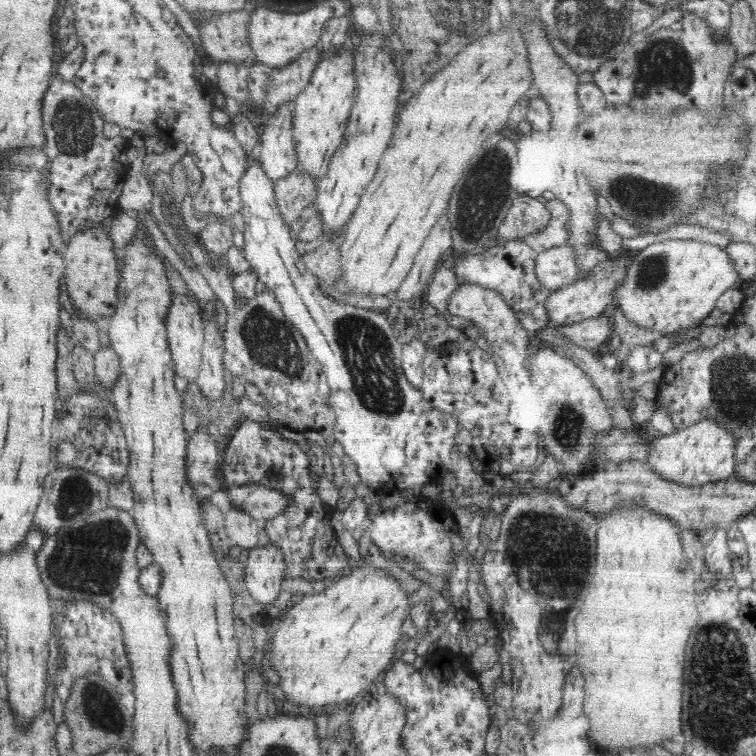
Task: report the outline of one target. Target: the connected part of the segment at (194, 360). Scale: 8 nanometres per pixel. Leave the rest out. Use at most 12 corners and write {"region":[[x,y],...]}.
{"region":[[173,294],[166,334],[175,374],[197,378],[204,346],[199,301]]}

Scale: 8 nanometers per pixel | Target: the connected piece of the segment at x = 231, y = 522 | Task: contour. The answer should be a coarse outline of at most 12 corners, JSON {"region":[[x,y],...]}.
{"region":[[236,507],[224,512],[230,545],[256,548],[262,523]]}

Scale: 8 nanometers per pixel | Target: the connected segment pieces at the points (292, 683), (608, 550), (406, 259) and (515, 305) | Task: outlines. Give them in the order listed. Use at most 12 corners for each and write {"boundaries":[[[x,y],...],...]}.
{"boundaries":[[[351,567],[292,605],[269,658],[322,710],[390,668],[400,583]],[[604,516],[575,618],[590,738],[682,734],[678,523]],[[482,40],[410,100],[337,240],[338,301],[400,288],[533,76]],[[523,238],[449,266],[502,293],[529,335],[551,327],[535,253]]]}

